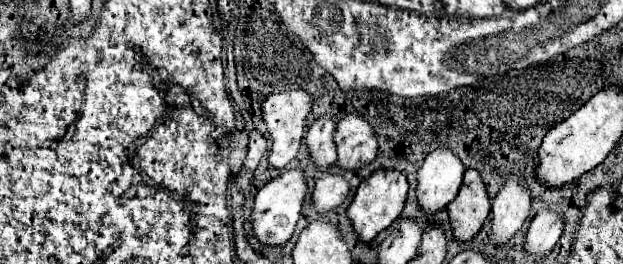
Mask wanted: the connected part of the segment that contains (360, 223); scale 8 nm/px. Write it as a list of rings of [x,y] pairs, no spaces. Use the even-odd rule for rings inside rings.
[[[376,171],[372,177],[364,179],[346,211],[358,241],[370,243],[380,231],[384,231],[402,213],[406,193],[408,193],[408,181],[398,171]]]

